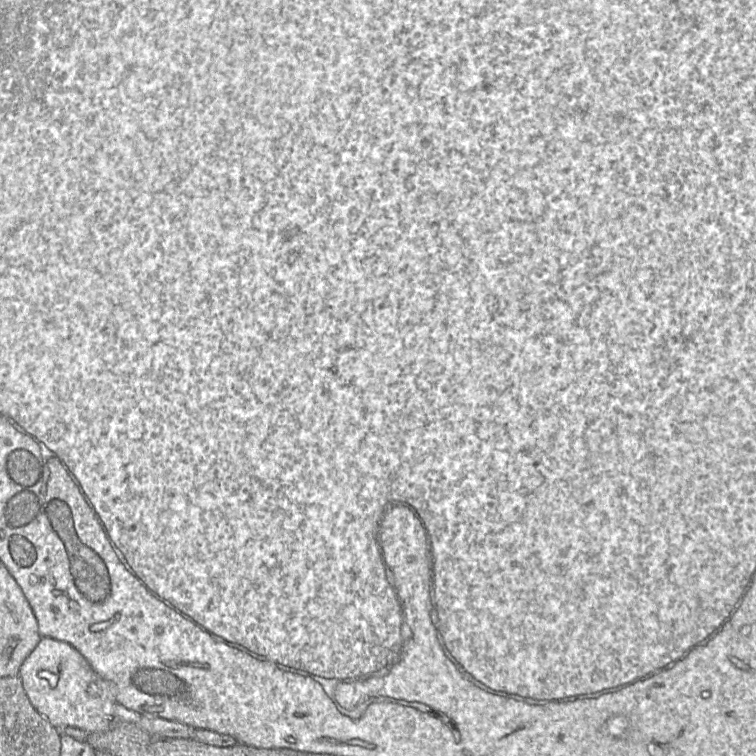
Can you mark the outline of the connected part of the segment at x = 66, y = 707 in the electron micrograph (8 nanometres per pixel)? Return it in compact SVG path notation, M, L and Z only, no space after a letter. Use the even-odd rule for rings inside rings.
M42 637L22 663L18 676L34 709L55 728L73 726L91 733L107 730L117 720L114 713L114 706L117 703L115 686L99 676L87 659L67 642Z

